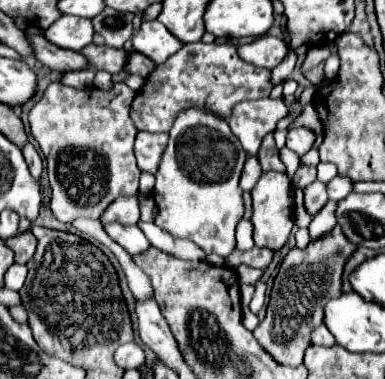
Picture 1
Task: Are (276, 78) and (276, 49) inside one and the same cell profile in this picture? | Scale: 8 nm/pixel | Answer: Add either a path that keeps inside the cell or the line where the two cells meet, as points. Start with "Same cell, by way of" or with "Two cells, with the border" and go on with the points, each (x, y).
Two cells, with the border (270, 71), (273, 68), (276, 68), (279, 64), (282, 64), (288, 58), (289, 52), (292, 49)

